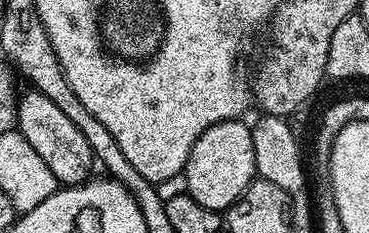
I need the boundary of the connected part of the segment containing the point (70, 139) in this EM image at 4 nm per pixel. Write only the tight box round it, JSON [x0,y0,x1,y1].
[17,88,93,184]

